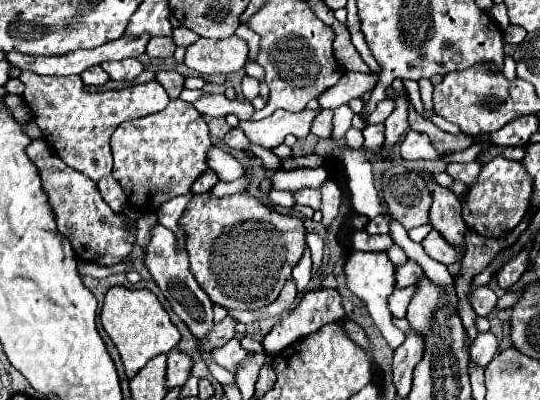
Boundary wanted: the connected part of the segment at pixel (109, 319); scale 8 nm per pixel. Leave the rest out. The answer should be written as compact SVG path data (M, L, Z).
M112 287L104 299L100 323L108 333L108 337L112 339L112 343L116 345L128 379L132 379L156 355L170 353L180 341L180 333L176 325L170 321L164 305L150 289Z

